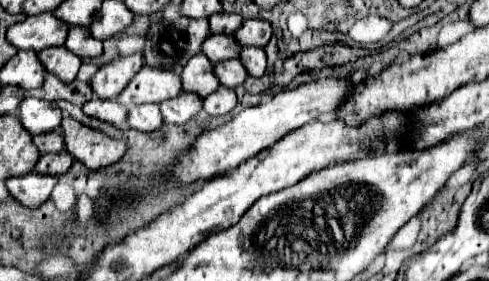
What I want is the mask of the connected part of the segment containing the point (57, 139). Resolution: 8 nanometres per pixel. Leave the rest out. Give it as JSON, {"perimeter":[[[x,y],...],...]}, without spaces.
{"perimeter":[[[48,132],[48,134],[38,134],[34,136],[34,142],[42,154],[46,152],[60,152],[64,150],[64,138],[60,132]]]}

